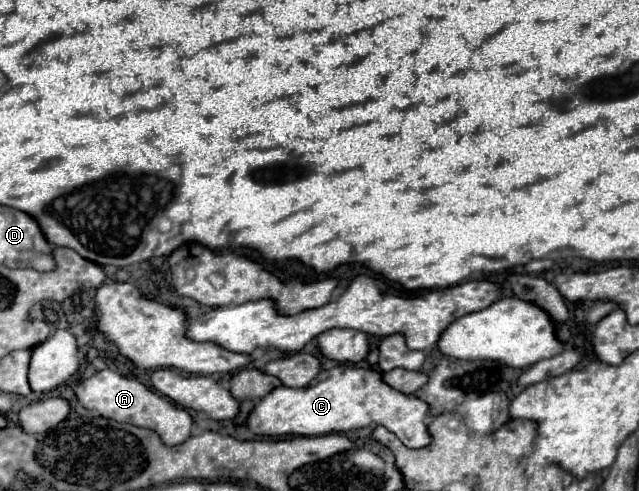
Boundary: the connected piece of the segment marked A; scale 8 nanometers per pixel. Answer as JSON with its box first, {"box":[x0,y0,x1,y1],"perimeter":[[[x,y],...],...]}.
{"box":[76,369,192,447],"perimeter":[[[104,369],[104,371],[96,373],[94,377],[82,381],[76,387],[76,397],[86,409],[98,411],[106,419],[114,419],[118,423],[134,423],[136,427],[150,427],[152,431],[156,431],[160,435],[162,443],[166,443],[168,447],[180,445],[190,437],[192,419],[186,409],[172,405],[168,399],[158,397],[156,393],[146,389],[140,381],[122,377],[116,371]]]}

